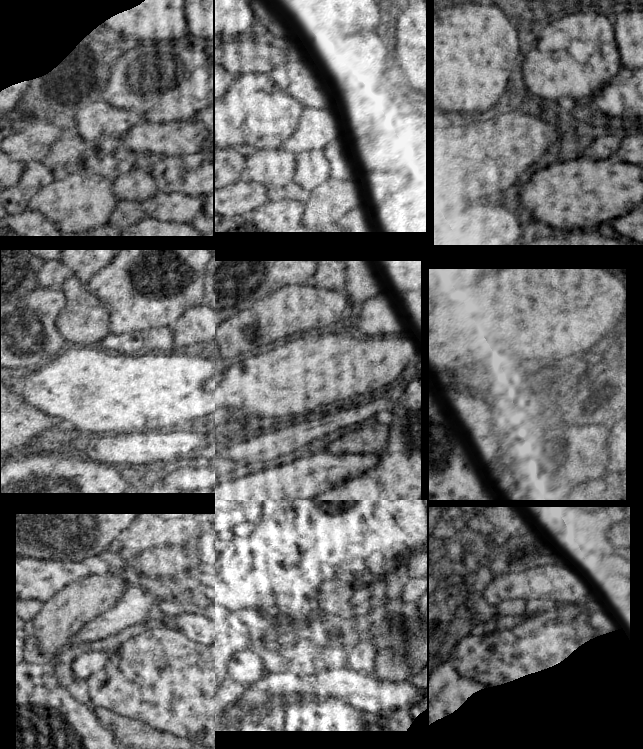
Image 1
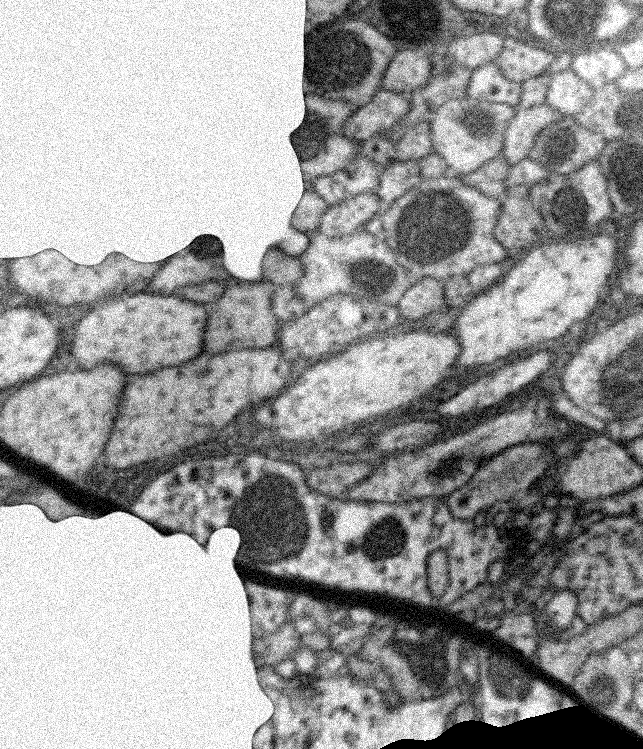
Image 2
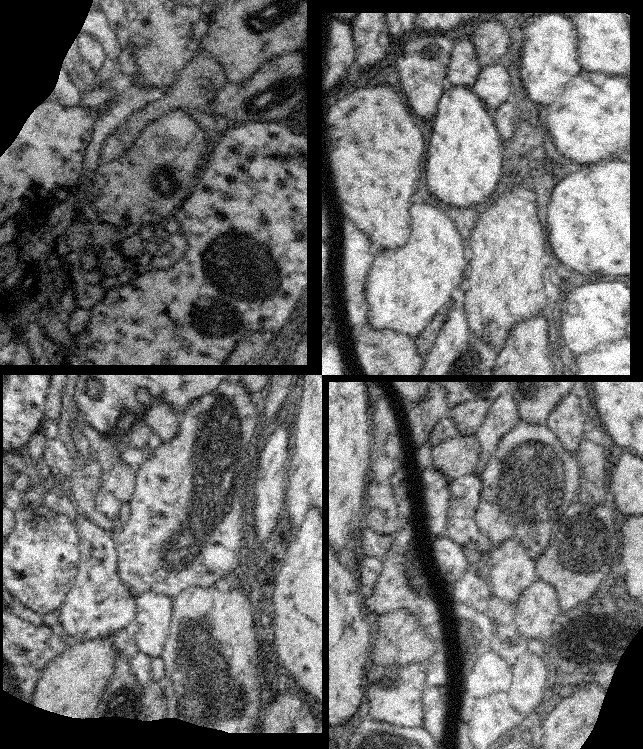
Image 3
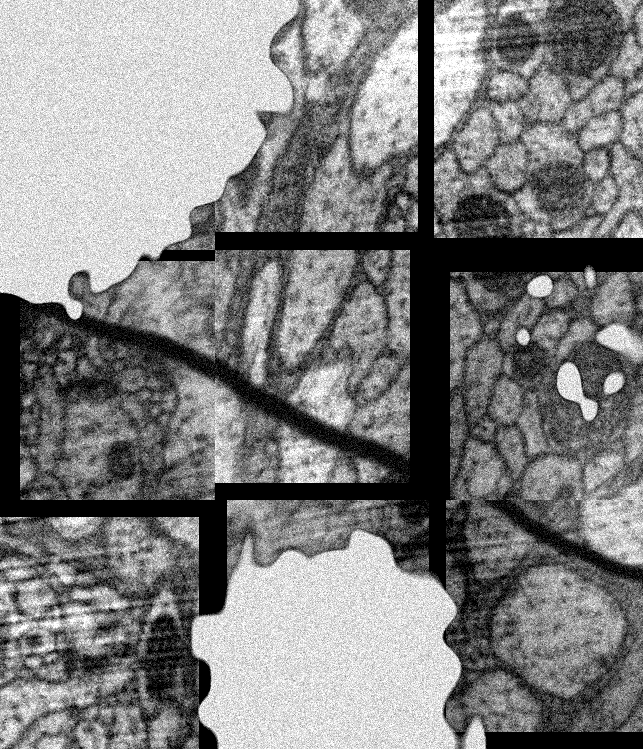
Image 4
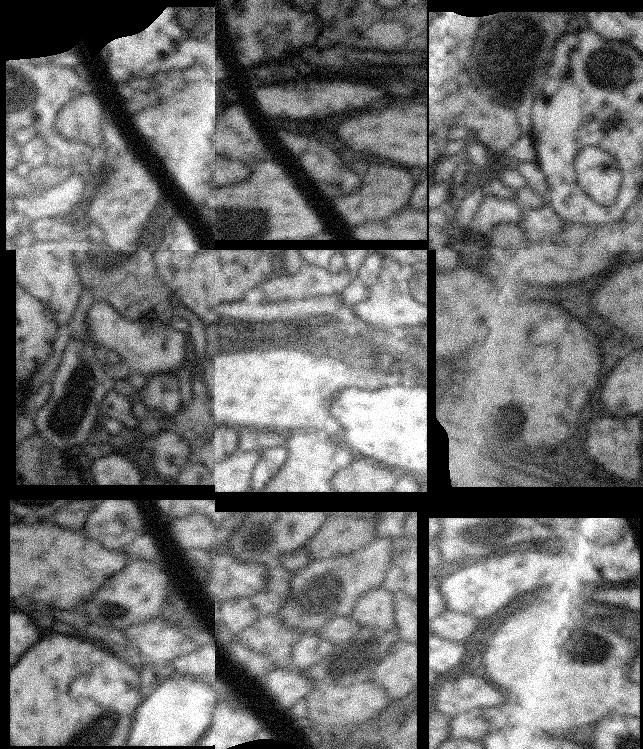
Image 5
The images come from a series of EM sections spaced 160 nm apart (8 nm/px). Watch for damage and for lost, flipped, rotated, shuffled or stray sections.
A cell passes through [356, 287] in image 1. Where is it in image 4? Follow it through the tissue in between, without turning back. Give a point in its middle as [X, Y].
[391, 422]

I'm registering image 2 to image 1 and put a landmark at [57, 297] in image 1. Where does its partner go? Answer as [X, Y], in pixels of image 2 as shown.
[517, 195]

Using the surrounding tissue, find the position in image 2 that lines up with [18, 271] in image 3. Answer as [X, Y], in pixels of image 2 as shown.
[379, 659]

